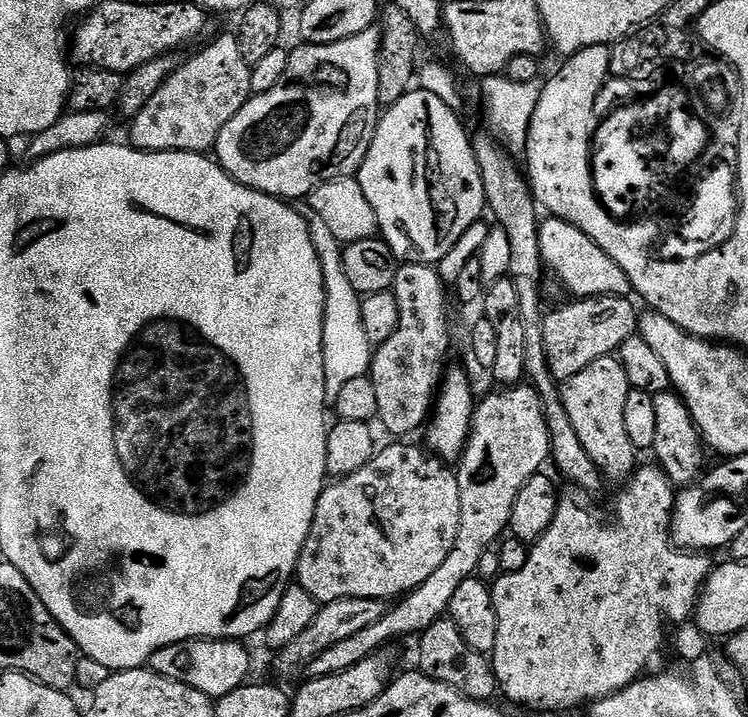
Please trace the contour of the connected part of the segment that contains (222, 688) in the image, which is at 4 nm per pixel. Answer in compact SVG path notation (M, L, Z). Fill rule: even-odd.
M239 639L235 640L183 640L170 646L162 646L153 654L150 667L168 678L174 678L191 688L197 688L213 698L230 694L235 688L243 688L249 679L252 660Z

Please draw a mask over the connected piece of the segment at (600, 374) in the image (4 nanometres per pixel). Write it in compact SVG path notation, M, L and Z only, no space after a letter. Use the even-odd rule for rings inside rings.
M615 355L598 358L586 370L571 376L562 391L570 420L589 457L609 481L627 481L638 467L638 445L628 432L628 397L634 385L623 362Z

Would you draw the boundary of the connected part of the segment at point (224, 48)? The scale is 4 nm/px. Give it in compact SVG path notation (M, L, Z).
M235 35L220 36L213 44L206 45L197 56L192 56L189 60L185 59L176 69L176 73L160 87L158 94L154 94L154 98L150 98L150 102L146 102L144 109L131 121L131 147L138 148L142 152L199 152L201 154L215 149L226 122L230 122L230 118L234 118L234 114L238 114L238 110L242 110L242 106L253 95L252 65L243 56L243 50L242 44Z

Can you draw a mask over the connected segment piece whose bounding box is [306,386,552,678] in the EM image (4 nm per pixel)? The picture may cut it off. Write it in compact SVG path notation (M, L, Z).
M532 386L524 387L496 390L500 392L486 397L484 401L481 399L475 405L474 423L458 464L462 489L460 533L446 562L442 562L442 566L438 566L438 570L434 570L434 574L430 574L420 588L415 588L392 606L397 608L389 607L384 616L374 622L374 626L358 630L354 638L345 638L330 646L330 650L318 654L318 658L306 665L309 677L329 676L350 670L350 666L358 666L358 662L391 645L391 640L398 640L402 636L419 637L430 626L434 626L434 622L449 615L448 607L450 602L454 602L458 586L477 575L482 554L486 554L496 544L495 540L499 541L509 531L514 502L522 486L526 486L528 479L537 475L543 469L540 467L550 460L552 438L544 416L543 402Z

